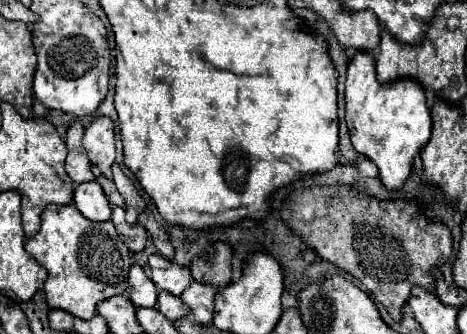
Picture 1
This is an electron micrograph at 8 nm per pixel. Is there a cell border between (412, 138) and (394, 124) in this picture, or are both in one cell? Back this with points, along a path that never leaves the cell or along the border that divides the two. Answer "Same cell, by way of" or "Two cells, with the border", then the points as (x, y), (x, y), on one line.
Same cell, by way of (400, 133)

